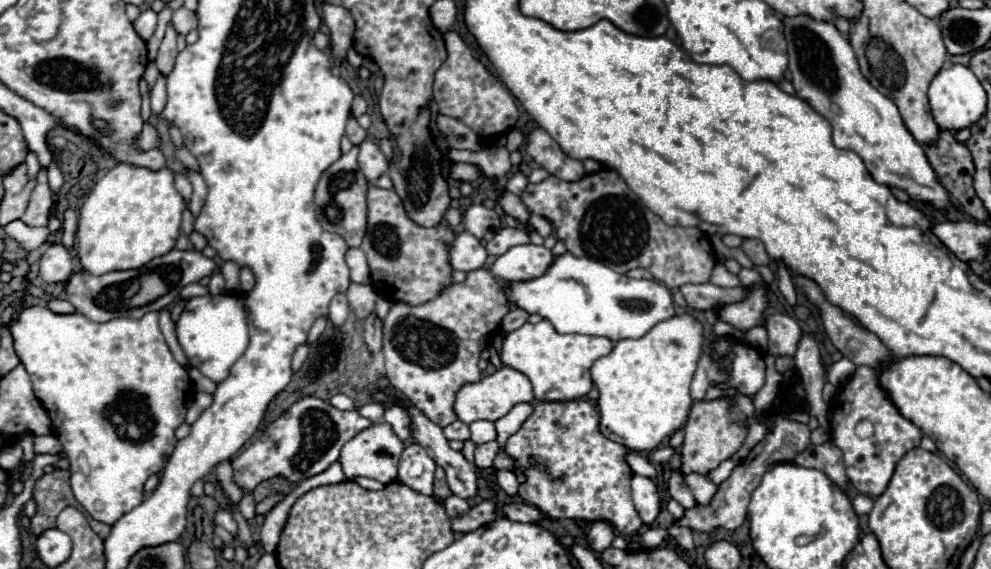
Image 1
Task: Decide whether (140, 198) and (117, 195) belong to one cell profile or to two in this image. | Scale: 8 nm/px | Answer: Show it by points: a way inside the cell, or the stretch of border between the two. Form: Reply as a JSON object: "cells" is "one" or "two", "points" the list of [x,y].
{"cells":"one","points":[[128,194]]}

